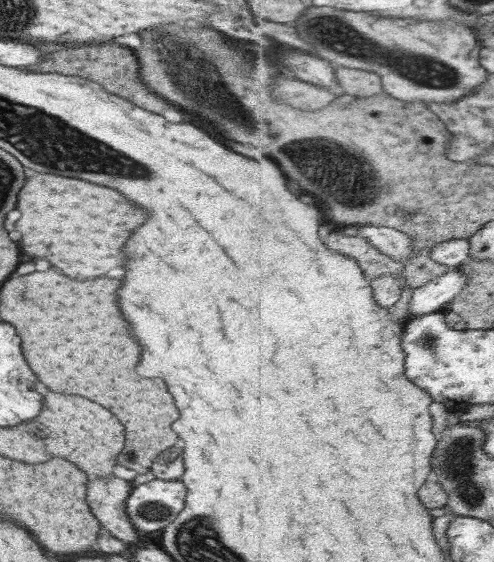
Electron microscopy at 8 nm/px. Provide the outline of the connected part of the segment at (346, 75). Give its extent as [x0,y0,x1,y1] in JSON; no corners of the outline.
[337,65,383,97]

